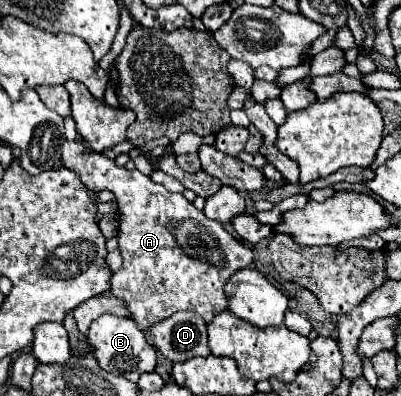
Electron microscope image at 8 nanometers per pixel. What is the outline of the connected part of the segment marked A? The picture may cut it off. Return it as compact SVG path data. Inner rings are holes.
M83 140L65 142L61 160L65 168L77 172L87 190L109 190L117 198L123 266L111 278L111 294L125 302L139 330L149 330L181 310L193 310L205 322L227 310L223 290L227 278L253 264L253 250L247 244L231 236L221 222L205 218L182 194L165 190L139 170L119 168Z

